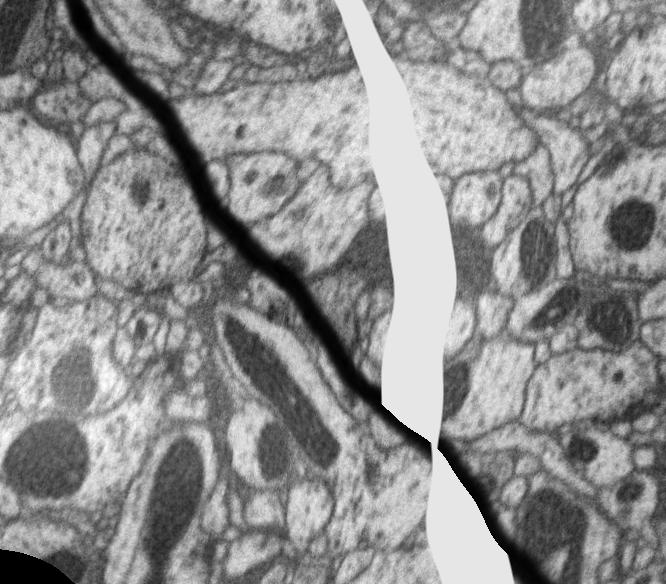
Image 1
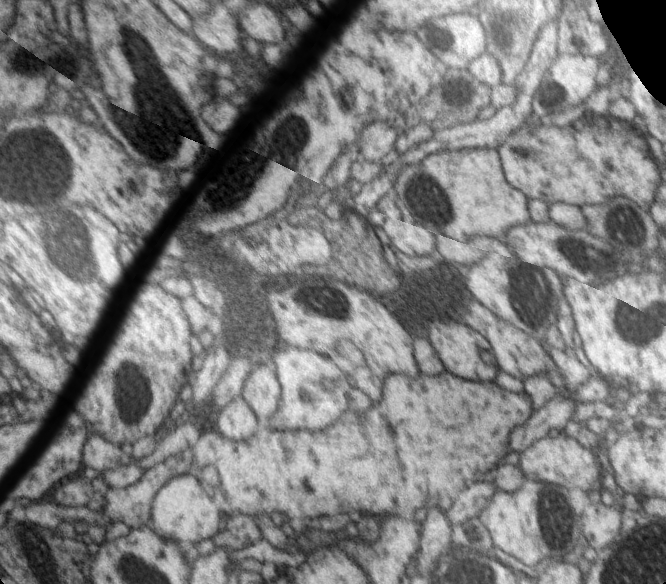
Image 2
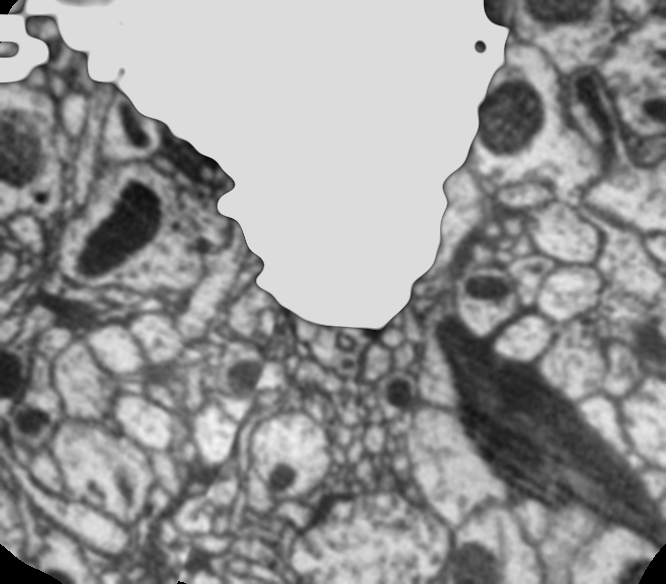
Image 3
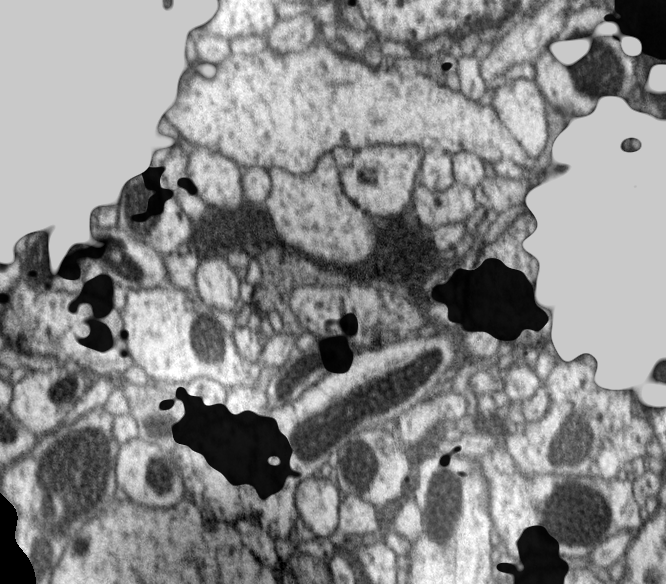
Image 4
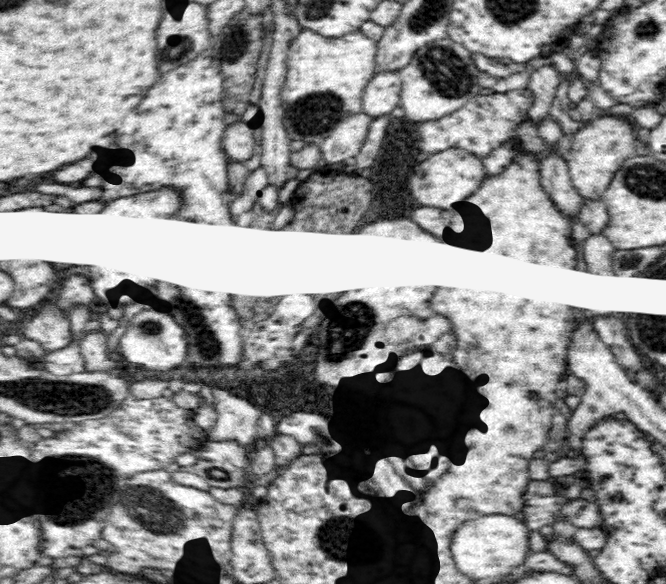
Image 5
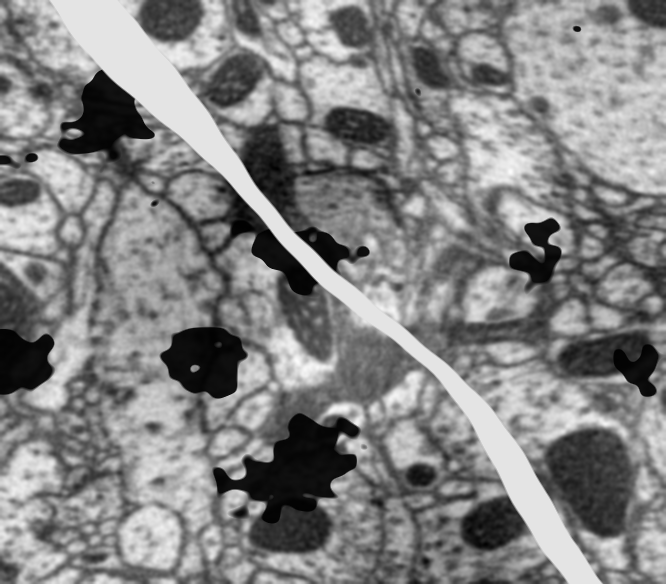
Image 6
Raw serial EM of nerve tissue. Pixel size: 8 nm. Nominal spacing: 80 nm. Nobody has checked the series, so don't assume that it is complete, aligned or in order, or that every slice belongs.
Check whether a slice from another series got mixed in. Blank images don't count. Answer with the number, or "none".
3

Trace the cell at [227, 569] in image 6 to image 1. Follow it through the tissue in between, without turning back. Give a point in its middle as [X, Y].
[95, 140]

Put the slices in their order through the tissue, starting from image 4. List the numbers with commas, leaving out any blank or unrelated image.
4, 1, 2, 5, 6

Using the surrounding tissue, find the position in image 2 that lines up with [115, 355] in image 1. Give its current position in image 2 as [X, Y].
[118, 262]

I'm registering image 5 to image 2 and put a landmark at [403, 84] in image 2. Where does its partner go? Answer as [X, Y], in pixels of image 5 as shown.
[201, 107]

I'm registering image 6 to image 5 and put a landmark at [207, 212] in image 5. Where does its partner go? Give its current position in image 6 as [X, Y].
[481, 219]

